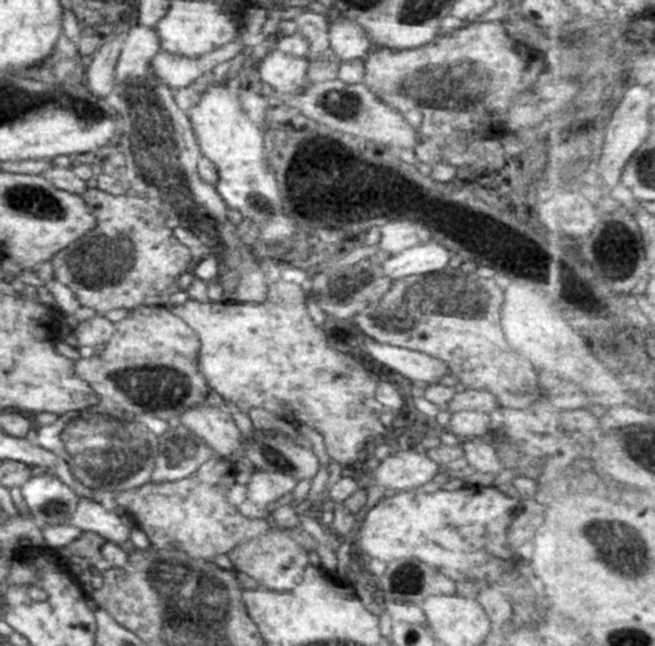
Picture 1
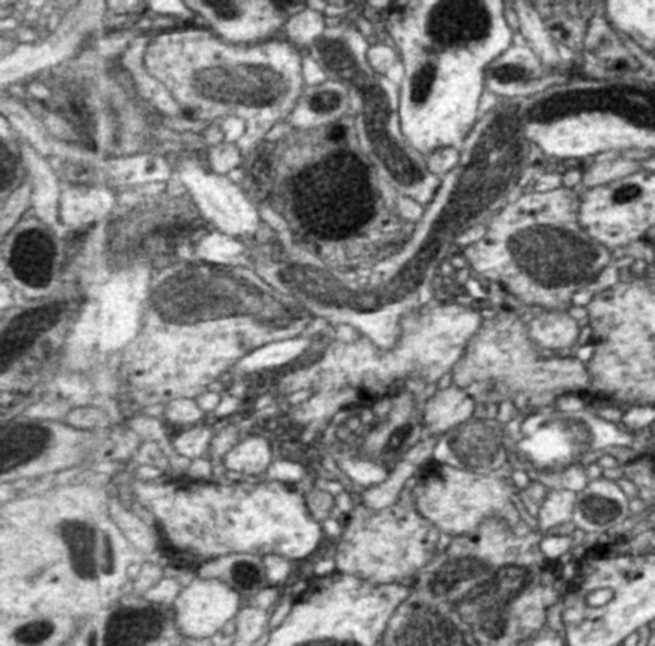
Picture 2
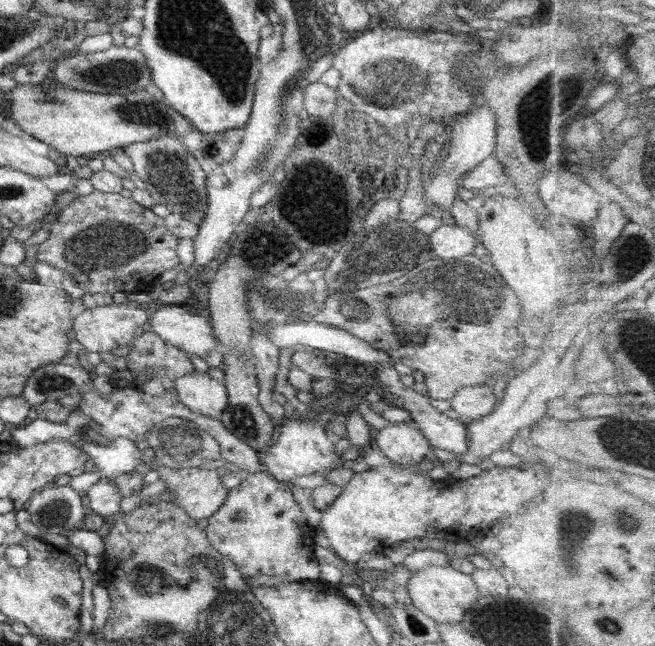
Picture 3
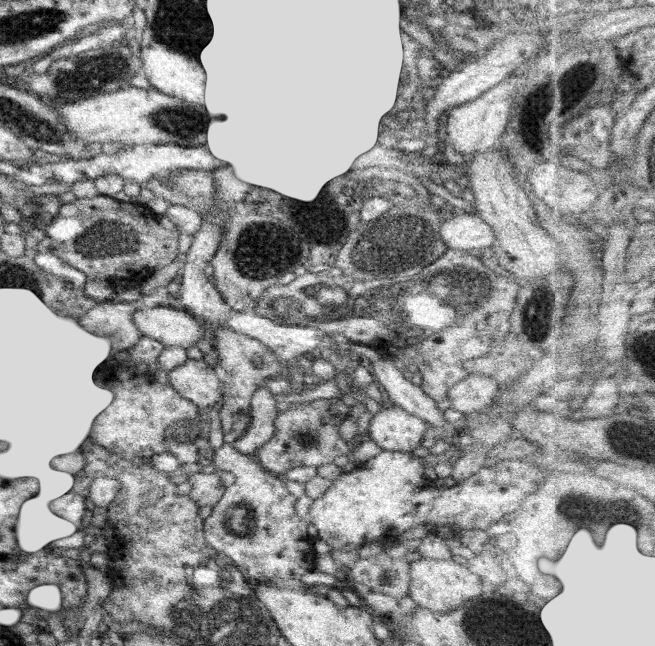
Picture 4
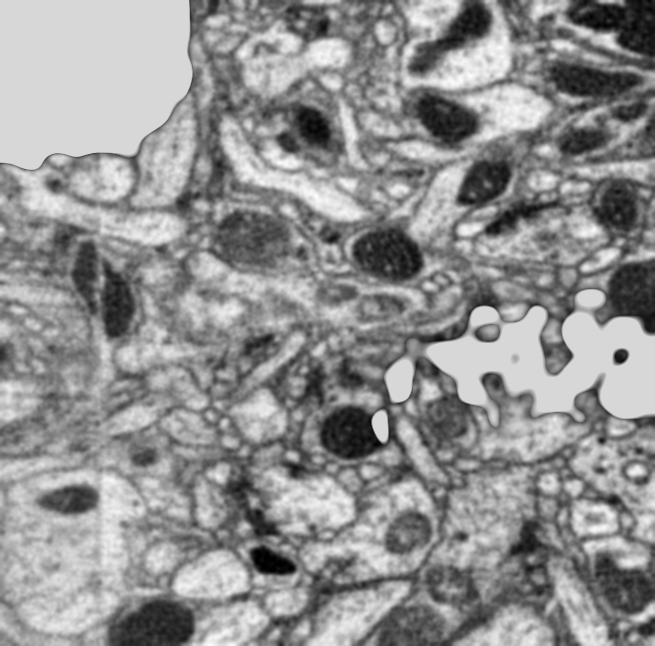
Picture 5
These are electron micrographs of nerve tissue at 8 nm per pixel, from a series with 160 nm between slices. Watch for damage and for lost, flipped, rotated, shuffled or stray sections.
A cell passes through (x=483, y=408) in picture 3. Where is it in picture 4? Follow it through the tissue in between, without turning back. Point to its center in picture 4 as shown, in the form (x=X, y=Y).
(x=477, y=390)

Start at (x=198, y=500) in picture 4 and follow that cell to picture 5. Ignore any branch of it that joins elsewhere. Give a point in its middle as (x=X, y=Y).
(x=423, y=461)

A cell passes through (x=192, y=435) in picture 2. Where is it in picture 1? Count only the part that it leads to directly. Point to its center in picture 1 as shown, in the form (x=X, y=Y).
(x=480, y=455)

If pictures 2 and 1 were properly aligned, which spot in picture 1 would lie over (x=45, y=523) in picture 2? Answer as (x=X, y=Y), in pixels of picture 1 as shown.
(x=609, y=523)

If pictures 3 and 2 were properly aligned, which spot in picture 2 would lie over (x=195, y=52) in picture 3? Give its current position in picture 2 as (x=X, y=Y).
(x=459, y=52)

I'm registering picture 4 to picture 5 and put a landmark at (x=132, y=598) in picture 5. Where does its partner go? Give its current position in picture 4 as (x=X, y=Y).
(x=522, y=598)

